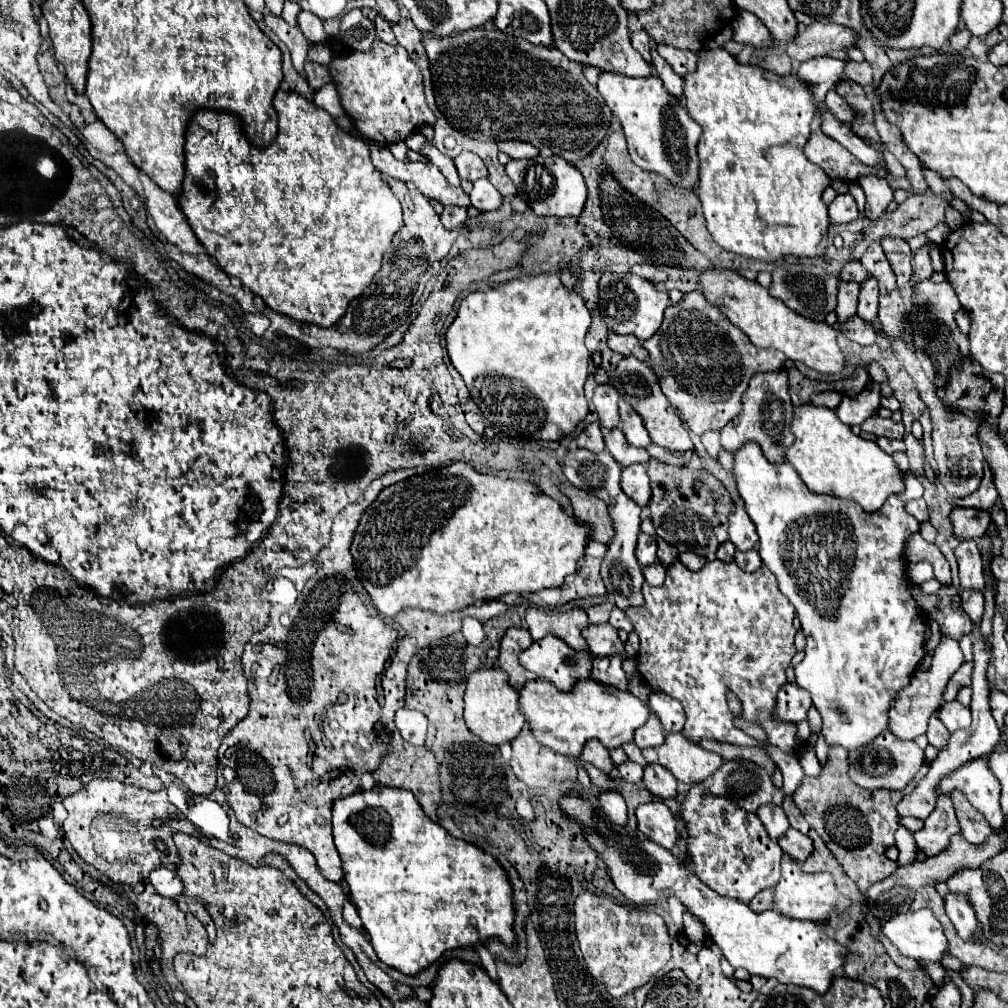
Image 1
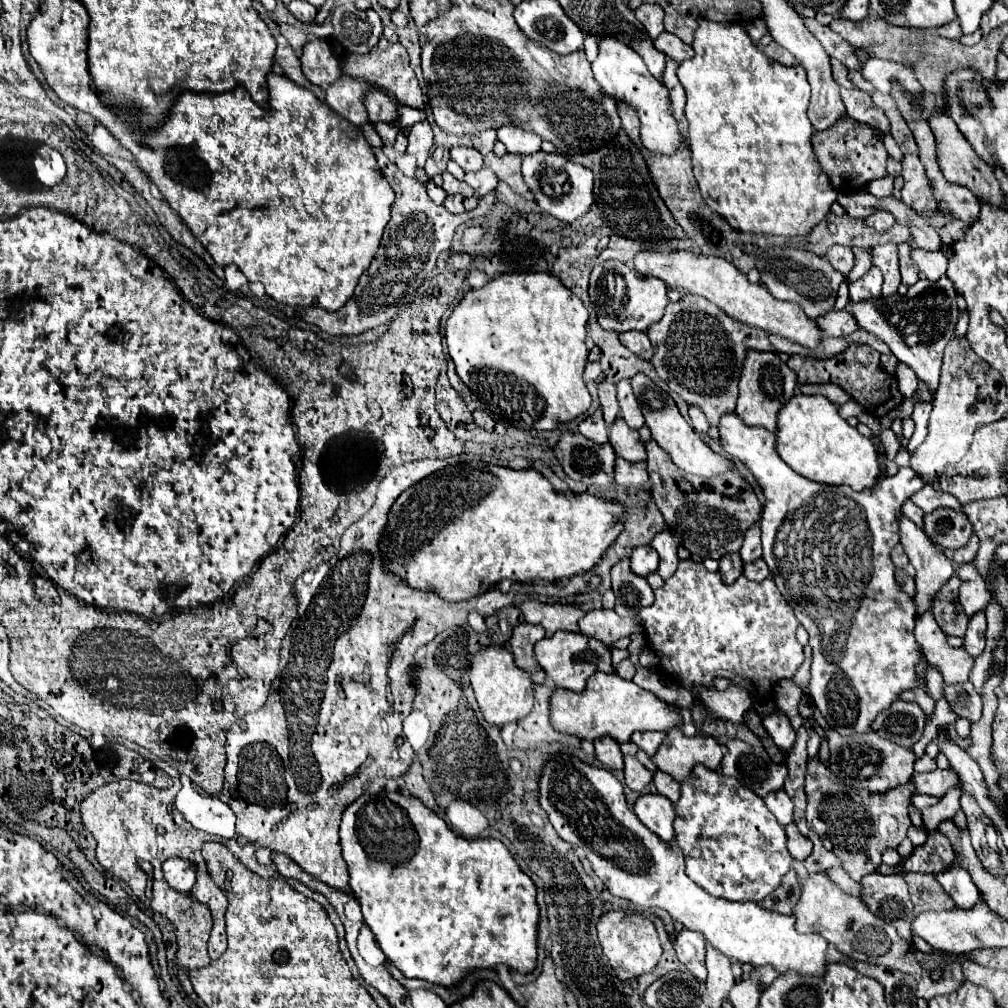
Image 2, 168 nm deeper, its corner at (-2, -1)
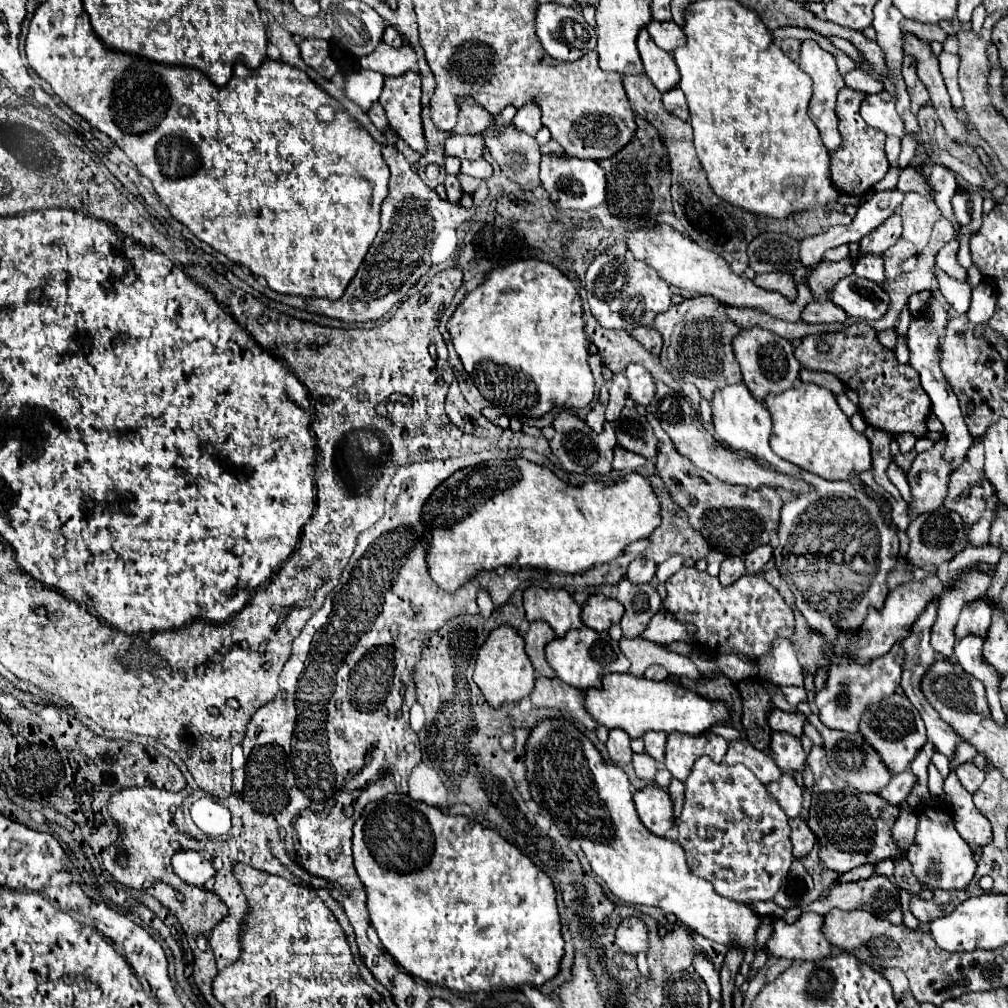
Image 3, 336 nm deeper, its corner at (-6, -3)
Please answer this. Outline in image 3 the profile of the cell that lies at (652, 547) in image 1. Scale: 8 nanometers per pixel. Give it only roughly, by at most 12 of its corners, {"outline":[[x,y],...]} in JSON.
{"outline":[[649,558],[629,564],[631,582],[651,582],[657,564]]}

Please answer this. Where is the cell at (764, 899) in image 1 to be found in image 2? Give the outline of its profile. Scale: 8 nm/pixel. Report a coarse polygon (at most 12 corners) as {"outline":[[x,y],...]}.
{"outline":[[787,872],[763,906],[791,914],[801,896],[795,872]]}

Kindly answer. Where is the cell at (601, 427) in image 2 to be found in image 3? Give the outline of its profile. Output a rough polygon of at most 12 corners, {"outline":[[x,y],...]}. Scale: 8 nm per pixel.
{"outline":[[601,388],[599,400],[587,414],[587,424],[595,432],[603,432],[607,388]]}

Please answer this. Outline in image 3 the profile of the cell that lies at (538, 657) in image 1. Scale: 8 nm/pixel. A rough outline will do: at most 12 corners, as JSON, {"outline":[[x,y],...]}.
{"outline":[[569,630],[545,646],[557,678],[601,686],[629,660],[607,632]]}

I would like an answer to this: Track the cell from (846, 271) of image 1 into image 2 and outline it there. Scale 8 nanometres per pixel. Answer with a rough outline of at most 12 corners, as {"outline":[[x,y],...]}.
{"outline":[[835,244],[825,258],[845,276],[855,264],[851,248]]}

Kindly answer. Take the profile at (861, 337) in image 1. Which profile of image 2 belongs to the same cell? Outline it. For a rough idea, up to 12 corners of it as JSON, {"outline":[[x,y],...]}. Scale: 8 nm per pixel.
{"outline":[[833,310],[815,320],[825,336],[857,330],[853,314]]}

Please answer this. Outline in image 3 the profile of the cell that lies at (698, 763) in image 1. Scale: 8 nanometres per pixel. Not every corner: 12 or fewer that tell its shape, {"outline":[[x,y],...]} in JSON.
{"outline":[[673,732],[665,766],[685,782],[697,758],[721,762],[727,742]]}

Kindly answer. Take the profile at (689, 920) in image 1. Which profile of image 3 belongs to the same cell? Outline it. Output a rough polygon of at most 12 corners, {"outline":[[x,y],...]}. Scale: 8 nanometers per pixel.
{"outline":[[703,952],[693,956],[695,972],[705,980],[709,996],[721,1000],[719,972]]}

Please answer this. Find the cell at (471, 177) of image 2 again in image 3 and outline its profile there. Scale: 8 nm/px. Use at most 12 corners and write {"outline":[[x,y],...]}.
{"outline":[[485,158],[461,160],[461,172],[479,180],[493,176]]}

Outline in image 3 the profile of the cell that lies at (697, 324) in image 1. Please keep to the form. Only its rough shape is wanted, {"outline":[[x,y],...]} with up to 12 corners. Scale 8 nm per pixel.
{"outline":[[709,296],[655,318],[661,364],[703,400],[741,382],[741,328]]}

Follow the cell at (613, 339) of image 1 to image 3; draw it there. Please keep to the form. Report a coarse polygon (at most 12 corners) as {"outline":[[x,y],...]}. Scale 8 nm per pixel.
{"outline":[[653,328],[631,332],[651,354],[659,356],[663,342]]}

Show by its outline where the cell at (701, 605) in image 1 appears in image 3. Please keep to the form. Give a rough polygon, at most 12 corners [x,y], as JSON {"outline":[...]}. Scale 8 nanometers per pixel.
{"outline":[[683,566],[663,612],[693,644],[759,664],[795,618],[763,574]]}

